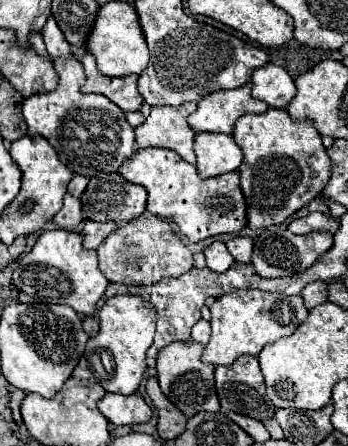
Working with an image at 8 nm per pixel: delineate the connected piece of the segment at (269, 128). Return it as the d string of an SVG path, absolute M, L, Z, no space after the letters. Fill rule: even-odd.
M268 109L266 113L246 113L238 117L234 127L234 141L244 151L244 163L240 165L240 187L248 205L250 227L270 227L284 223L300 207L308 205L330 179L330 157L322 145L322 137L312 121L294 121L286 109Z

